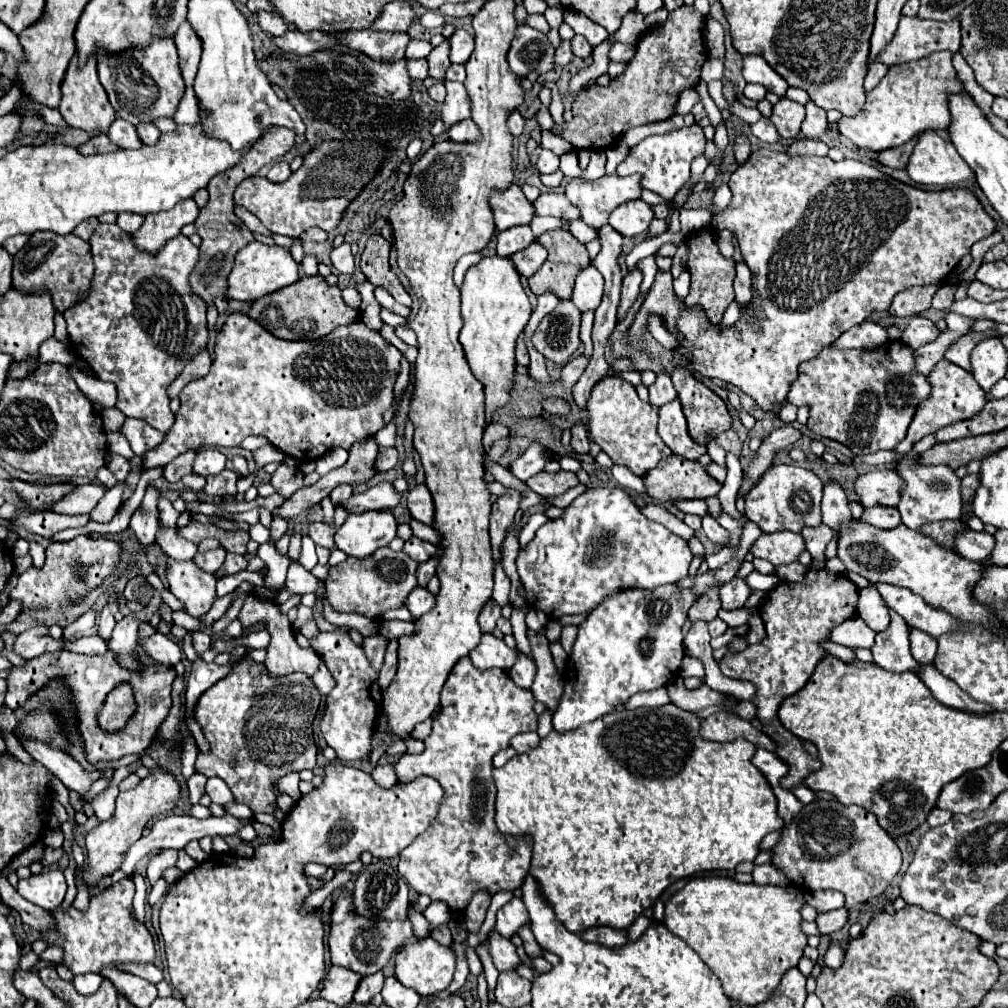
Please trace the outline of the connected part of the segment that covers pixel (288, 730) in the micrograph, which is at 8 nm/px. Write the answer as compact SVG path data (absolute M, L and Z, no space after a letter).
M240 660L228 676L218 680L212 688L208 688L198 704L196 704L196 718L202 724L204 736L210 740L212 754L198 752L196 772L210 776L222 776L222 780L232 790L238 804L246 804L254 814L268 812L272 814L276 806L276 792L270 790L274 782L280 776L286 776L288 772L300 772L304 768L316 766L316 744L312 736L312 722L318 712L320 694L312 680L302 674L290 674L278 680L272 680L266 672L266 668L254 660Z

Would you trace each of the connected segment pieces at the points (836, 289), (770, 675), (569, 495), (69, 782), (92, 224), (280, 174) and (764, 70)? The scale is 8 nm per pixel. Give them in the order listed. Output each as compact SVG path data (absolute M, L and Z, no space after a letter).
M760 148L756 152L750 154L748 162L744 166L738 166L730 180L728 180L728 186L732 188L732 202L730 206L712 218L710 226L714 230L730 230L732 236L738 240L738 246L742 250L742 258L744 262L750 266L752 270L752 290L754 290L754 300L744 308L740 320L728 328L722 328L720 324L712 324L708 322L708 316L704 314L704 308L702 306L686 306L682 302L682 298L676 296L674 292L674 286L672 286L672 274L671 271L658 270L656 274L656 280L650 288L650 292L646 294L646 300L642 302L632 326L630 326L630 332L628 332L628 338L626 338L626 344L632 346L632 348L640 348L642 350L642 342L640 338L644 336L644 332L648 332L648 318L650 314L656 314L664 324L666 324L666 330L678 340L678 348L686 348L692 358L692 366L696 372L700 372L702 376L706 378L718 378L718 380L724 380L728 384L734 384L738 386L742 392L746 392L748 396L754 398L754 402L770 412L772 410L772 404L776 402L784 402L786 400L786 394L790 390L790 384L796 380L796 374L798 374L798 366L804 362L804 360L812 360L816 358L816 354L820 354L820 350L824 350L824 346L830 346L842 332L846 332L848 328L868 320L868 316L874 312L874 310L888 310L890 304L892 304L892 298L906 290L906 288L912 288L912 286L924 286L924 284L940 284L960 262L962 256L966 256L972 248L974 242L990 236L994 232L994 220L984 212L982 204L976 200L976 196L964 188L952 188L952 190L940 190L940 192L926 192L926 190L920 190L920 188L914 188L914 186L906 186L898 180L894 180L892 176L886 176L882 174L880 170L876 170L874 166L870 164L862 164L858 160L842 160L842 162L832 162L830 158L818 158L818 156L794 156L790 158L788 154L784 152L776 152L776 150L766 150L766 148Z
M810 570L804 582L780 582L760 606L760 616L766 626L766 638L758 644L748 646L738 654L724 654L720 670L728 678L750 680L756 684L758 694L754 704L758 706L758 720L764 722L764 732L778 742L776 754L784 758L790 772L780 780L784 790L792 790L804 784L804 778L820 770L820 762L806 754L800 740L788 732L778 720L778 708L786 696L796 694L812 676L816 662L826 654L820 648L820 640L830 636L830 628L852 618L858 604L858 588L844 576L826 570Z
M578 484L574 488L571 488L570 490L566 491L564 494L555 497L555 498L543 498L543 501L546 500L551 505L559 508L566 508L569 506L572 501L580 496L580 494L584 494L584 490L588 490L584 484Z
M22 740L24 750L38 760L40 764L44 764L56 778L62 780L62 784L74 792L78 792L80 796L86 796L90 792L90 786L98 780L96 770L84 770L72 756L60 752L60 750L52 750L50 746L44 746L38 740Z
M90 217L84 220L80 226L76 226L76 230L74 230L72 234L74 234L74 236L78 236L78 238L82 238L84 242L88 242L88 240L90 240L90 236L94 234L94 230L96 230L96 226L98 226L98 224L100 224L100 220L98 220L98 218Z
M282 160L282 162L276 162L276 164L270 168L270 172L266 174L266 178L268 178L270 182L284 182L290 174L292 174L290 164L288 164L286 160Z
M748 54L744 56L744 80L746 82L754 82L754 84L762 84L766 90L784 96L788 84L784 82L784 78L780 78L780 74L776 74L776 70L772 70L772 66L768 66L768 62L764 62L764 58L756 56L756 54Z

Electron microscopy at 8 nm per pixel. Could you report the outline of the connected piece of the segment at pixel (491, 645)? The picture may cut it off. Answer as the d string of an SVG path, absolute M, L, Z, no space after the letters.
M482 634L480 644L470 652L470 660L480 670L488 670L488 668L510 670L516 660L516 652L496 636Z

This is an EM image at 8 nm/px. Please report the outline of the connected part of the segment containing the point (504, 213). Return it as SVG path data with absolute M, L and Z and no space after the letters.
M516 184L508 186L508 190L494 190L490 194L490 208L492 208L498 230L530 224L534 216L532 204L526 200L520 186Z

